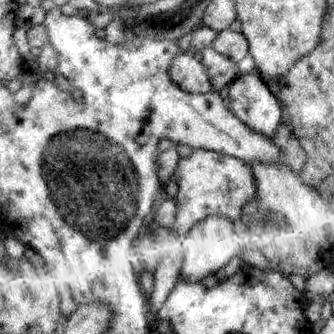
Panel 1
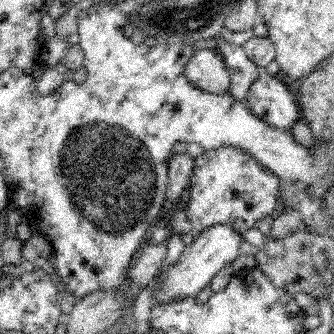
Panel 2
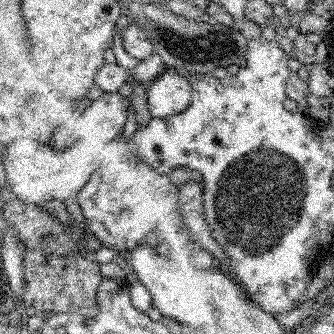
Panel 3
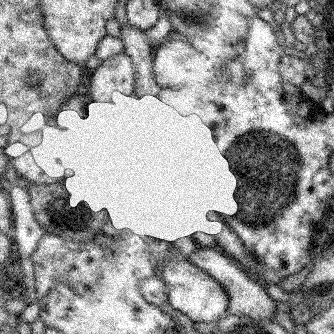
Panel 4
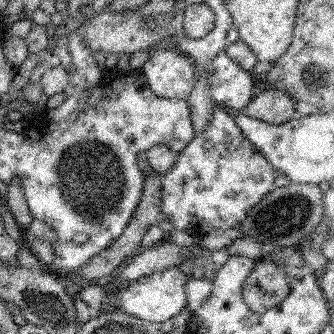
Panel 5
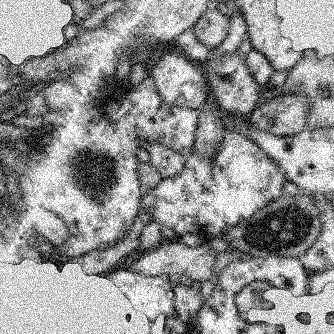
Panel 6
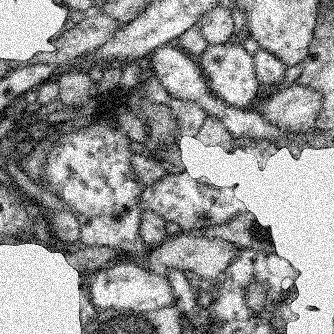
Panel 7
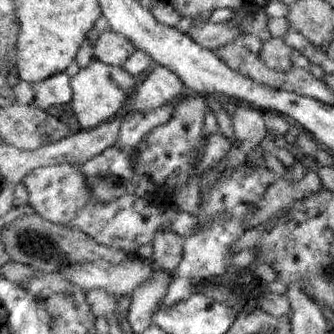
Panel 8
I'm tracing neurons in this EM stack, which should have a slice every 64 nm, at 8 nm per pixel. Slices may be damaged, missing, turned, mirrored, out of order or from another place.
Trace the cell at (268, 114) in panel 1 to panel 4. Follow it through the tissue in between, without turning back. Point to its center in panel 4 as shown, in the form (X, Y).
(110, 86)

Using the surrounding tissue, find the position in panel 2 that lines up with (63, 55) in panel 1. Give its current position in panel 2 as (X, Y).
(88, 47)

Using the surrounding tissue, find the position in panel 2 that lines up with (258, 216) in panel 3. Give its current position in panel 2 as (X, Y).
(110, 191)

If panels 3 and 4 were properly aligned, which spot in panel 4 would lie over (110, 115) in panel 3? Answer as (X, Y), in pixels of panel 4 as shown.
(115, 82)

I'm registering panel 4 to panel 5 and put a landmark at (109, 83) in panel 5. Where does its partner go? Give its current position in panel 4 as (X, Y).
(230, 81)

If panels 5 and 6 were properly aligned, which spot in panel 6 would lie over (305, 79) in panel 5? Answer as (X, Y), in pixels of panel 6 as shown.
(314, 90)

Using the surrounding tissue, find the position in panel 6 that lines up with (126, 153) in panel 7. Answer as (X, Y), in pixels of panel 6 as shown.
(122, 158)

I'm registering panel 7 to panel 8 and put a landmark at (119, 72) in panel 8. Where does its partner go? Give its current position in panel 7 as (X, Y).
(208, 50)

